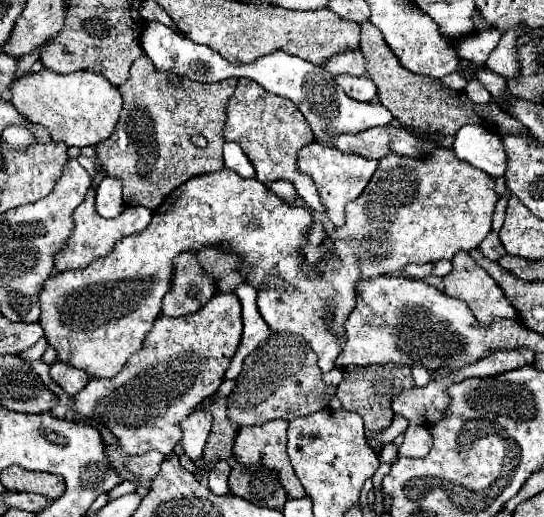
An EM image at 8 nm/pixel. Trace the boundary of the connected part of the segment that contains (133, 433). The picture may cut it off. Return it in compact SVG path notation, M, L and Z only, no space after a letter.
M234 293L228 295L214 295L202 309L192 315L184 317L164 317L160 315L154 321L152 331L146 335L142 349L134 353L118 375L110 379L90 379L88 385L74 395L74 413L90 417L98 423L104 423L112 429L112 433L120 439L120 447L128 455L142 455L148 451L160 451L164 455L172 453L176 443L182 437L180 423L196 407L210 395L214 395L224 381L224 373L230 367L230 359L236 355L242 339L242 315L240 315L240 301Z

